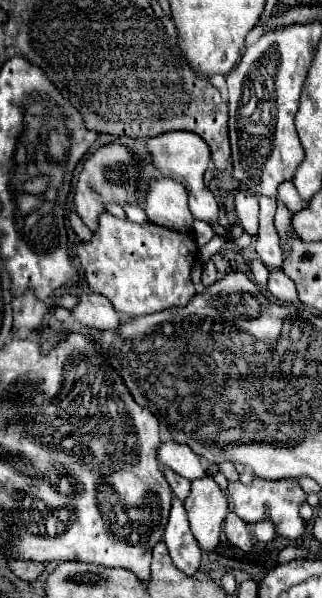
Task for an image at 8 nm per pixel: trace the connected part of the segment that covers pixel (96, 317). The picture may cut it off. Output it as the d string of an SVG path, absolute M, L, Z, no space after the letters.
M80 292L80 302L72 310L72 316L96 332L114 332L120 324L120 316L114 312L114 306L110 306L110 300L94 292Z

